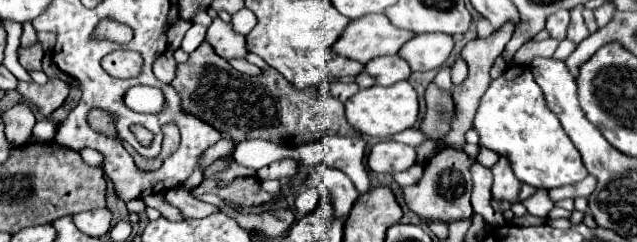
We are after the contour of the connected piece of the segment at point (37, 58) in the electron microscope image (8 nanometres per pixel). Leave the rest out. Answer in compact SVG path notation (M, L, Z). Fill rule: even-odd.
M33 44L33 46L19 46L17 54L19 54L19 64L21 64L25 70L41 70L43 50L41 50L39 44Z

